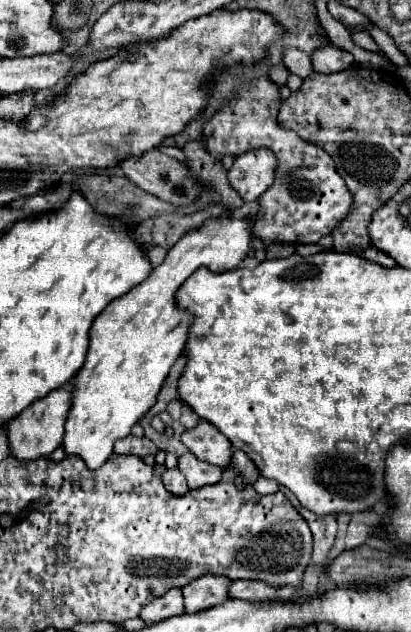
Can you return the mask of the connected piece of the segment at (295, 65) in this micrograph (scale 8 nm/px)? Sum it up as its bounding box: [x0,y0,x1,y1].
[283,49,313,77]

